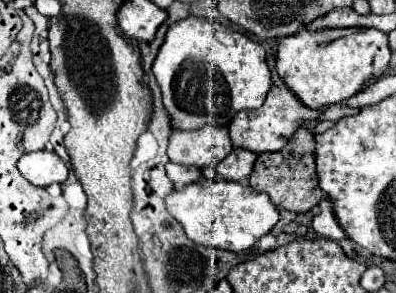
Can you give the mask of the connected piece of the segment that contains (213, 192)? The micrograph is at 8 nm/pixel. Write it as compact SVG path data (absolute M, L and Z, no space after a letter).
M204 180L192 182L182 190L172 190L166 196L168 212L182 224L186 236L196 244L214 246L220 250L242 252L260 240L260 236L268 234L278 222L278 210L268 200L264 192L254 190L248 180L232 182L232 180Z

